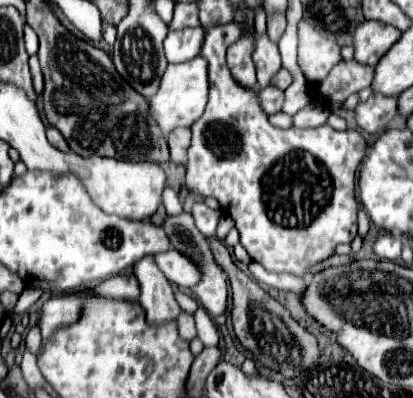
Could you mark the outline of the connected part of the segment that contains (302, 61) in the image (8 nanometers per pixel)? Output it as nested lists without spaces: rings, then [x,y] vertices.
[[[304,20],[298,24],[298,64],[302,72],[312,82],[322,82],[332,66],[336,66],[340,56],[340,46],[324,36],[320,36],[312,26],[308,26]]]

